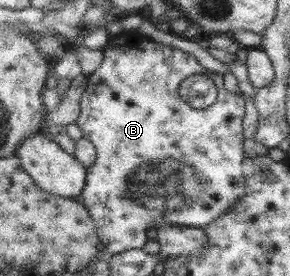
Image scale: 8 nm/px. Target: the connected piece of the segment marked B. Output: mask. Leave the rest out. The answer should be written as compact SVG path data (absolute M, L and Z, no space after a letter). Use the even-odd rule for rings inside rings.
M123 30L116 36L110 37L102 53L104 54L102 64L88 75L88 89L83 95L81 117L78 118L77 125L83 131L83 138L92 141L92 144L97 148L97 159L92 167L89 168L86 188L81 193L81 196L83 197L82 204L90 211L90 216L96 222L98 237L105 245L105 256L109 258L113 255L124 253L126 250L142 249L146 245L146 241L153 238L155 228L160 227L162 224L187 225L205 229L212 222L221 220L230 211L229 207L237 205L240 198L246 195L246 176L244 176L243 167L247 155L244 153L244 127L242 127L242 121L244 121L244 117L248 115L248 112L246 112L244 95L227 91L224 88L224 77L222 74L202 67L198 63L198 59L191 54L150 40L136 32L136 30ZM196 74L207 75L212 78L219 89L216 103L206 109L194 109L179 94L181 83L187 77L192 77Z

